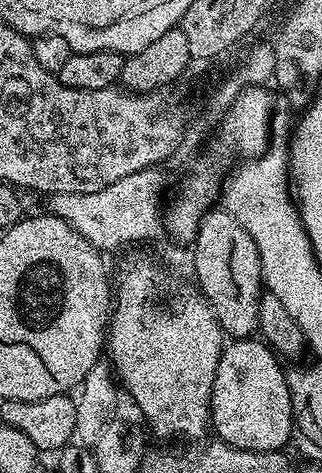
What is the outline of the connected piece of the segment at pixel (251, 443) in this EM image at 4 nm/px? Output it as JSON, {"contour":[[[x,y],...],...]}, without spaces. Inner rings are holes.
{"contour":[[[235,339],[224,344],[223,354],[217,363],[211,392],[211,424],[214,436],[245,451],[280,451],[293,437],[295,420],[291,414],[291,396],[287,374],[280,358],[270,345],[259,339]]]}

